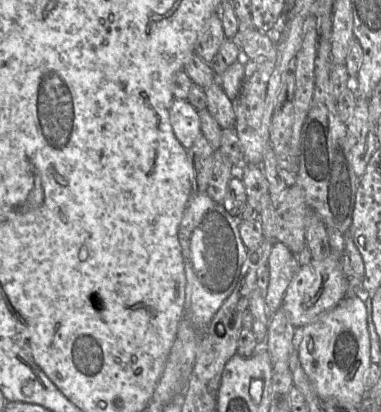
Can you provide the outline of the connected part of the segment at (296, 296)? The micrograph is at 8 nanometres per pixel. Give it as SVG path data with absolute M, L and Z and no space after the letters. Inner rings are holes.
M331 254L322 261L299 266L282 299L281 308L295 328L304 327L329 311L347 296L347 281L343 275L340 256Z

